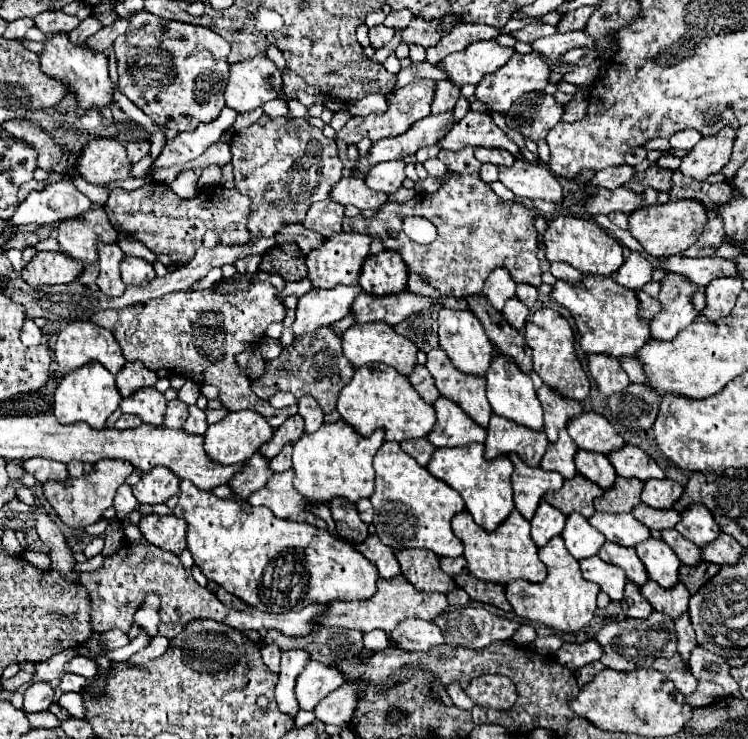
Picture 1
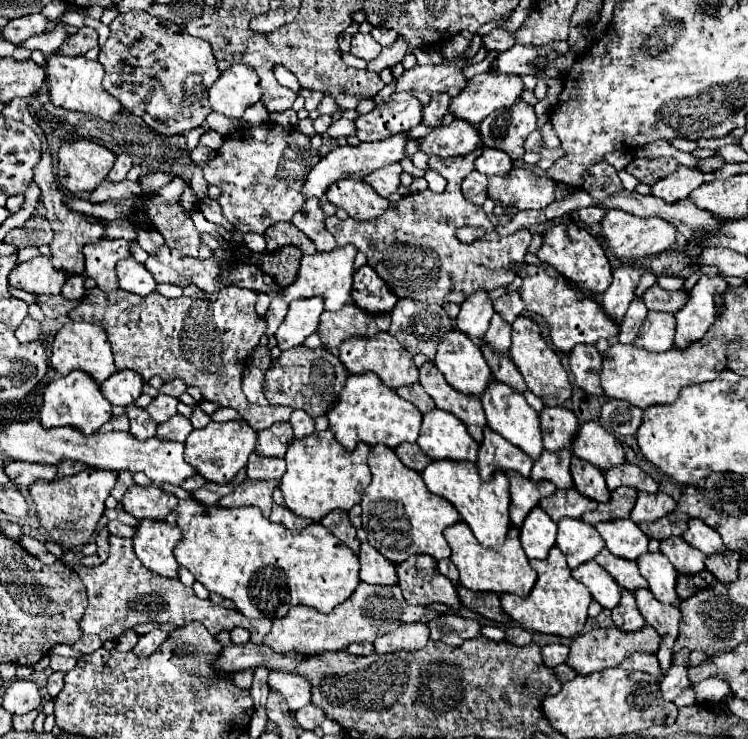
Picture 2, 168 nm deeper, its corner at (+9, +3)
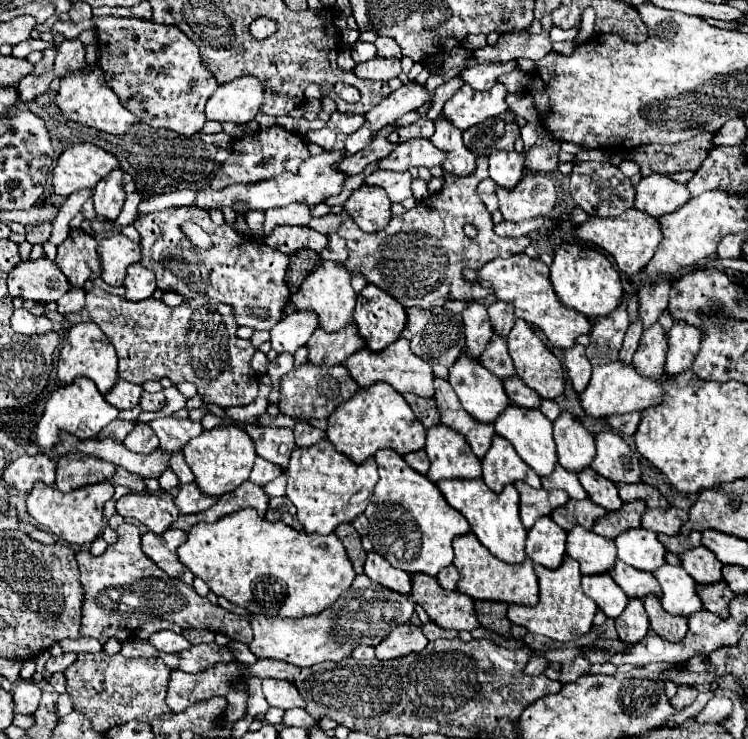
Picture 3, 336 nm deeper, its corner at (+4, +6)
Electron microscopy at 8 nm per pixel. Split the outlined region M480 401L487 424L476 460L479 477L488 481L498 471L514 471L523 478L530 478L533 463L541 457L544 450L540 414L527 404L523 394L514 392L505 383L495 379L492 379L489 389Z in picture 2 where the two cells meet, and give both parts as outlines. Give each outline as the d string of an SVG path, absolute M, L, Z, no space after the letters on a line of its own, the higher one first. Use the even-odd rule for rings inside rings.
M492 379L489 389L486 390L480 401L483 405L483 411L485 411L486 427L517 446L518 449L522 450L522 453L527 454L533 461L541 457L544 445L540 427L540 414L527 404L528 402L523 394L518 394L509 389L509 386L506 386L505 383Z
M484 428L484 437L479 445L476 466L481 480L488 481L498 471L514 471L523 478L530 478L534 461L521 449L501 435Z

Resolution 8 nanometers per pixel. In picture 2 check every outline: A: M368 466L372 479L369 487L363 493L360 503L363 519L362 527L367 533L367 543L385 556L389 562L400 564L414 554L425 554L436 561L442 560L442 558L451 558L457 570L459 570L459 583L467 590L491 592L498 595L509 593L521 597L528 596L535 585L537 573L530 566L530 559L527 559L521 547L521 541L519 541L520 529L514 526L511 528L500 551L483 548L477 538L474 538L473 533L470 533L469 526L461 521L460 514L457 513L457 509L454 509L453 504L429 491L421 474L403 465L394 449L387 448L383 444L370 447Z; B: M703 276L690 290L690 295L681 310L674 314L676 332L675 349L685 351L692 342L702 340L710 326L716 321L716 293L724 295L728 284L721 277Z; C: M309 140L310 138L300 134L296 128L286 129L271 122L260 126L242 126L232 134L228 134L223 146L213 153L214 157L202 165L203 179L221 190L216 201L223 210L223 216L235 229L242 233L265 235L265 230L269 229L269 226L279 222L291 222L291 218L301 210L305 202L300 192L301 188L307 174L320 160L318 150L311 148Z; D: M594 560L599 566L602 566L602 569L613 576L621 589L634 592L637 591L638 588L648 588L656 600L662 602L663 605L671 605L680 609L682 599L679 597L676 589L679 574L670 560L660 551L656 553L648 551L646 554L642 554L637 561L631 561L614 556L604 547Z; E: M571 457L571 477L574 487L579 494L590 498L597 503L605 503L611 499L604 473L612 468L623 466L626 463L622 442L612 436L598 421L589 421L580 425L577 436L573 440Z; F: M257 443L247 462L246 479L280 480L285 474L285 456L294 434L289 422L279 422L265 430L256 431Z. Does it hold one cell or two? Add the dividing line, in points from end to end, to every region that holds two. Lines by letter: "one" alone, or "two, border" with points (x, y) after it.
A: two, border (460, 521), (450, 525), (443, 531), (444, 539), (449, 546), (450, 557)
B: one
C: one
D: two, border (636, 561), (639, 573), (647, 582), (648, 587)
E: two, border (573, 455), (588, 461), (604, 472)
F: two, border (254, 453), (268, 456), (282, 458)

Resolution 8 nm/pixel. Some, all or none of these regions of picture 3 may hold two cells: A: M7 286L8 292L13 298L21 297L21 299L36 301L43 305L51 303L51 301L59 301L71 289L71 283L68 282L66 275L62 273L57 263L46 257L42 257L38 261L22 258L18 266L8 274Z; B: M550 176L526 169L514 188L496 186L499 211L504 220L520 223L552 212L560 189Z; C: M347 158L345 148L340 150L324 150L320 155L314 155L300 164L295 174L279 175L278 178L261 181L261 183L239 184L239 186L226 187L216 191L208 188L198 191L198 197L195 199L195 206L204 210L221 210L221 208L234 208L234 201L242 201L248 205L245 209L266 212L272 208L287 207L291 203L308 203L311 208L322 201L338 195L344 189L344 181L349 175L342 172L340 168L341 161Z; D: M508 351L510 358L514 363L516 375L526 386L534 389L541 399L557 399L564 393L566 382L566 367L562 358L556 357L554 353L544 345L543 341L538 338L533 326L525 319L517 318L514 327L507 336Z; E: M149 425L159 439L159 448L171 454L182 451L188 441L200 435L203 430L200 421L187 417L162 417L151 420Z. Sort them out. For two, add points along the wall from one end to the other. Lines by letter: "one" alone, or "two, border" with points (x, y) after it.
A: one
B: one
C: one
D: one
E: one

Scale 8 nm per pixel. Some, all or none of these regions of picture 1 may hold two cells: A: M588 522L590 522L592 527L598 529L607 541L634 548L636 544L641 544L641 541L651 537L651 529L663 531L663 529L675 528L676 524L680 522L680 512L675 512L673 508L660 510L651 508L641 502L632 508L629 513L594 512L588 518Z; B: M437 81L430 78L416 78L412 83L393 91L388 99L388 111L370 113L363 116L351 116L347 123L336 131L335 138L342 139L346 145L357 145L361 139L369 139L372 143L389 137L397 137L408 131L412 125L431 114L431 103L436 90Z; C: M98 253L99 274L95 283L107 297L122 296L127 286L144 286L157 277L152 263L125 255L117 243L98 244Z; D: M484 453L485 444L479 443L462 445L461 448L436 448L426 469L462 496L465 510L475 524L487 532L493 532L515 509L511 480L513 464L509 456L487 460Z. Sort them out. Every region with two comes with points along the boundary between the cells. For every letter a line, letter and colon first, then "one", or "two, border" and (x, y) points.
A: two, border (629, 513), (640, 521), (650, 529)
B: one
C: two, border (125, 255), (121, 259), (118, 268), (121, 280), (127, 285)
D: one

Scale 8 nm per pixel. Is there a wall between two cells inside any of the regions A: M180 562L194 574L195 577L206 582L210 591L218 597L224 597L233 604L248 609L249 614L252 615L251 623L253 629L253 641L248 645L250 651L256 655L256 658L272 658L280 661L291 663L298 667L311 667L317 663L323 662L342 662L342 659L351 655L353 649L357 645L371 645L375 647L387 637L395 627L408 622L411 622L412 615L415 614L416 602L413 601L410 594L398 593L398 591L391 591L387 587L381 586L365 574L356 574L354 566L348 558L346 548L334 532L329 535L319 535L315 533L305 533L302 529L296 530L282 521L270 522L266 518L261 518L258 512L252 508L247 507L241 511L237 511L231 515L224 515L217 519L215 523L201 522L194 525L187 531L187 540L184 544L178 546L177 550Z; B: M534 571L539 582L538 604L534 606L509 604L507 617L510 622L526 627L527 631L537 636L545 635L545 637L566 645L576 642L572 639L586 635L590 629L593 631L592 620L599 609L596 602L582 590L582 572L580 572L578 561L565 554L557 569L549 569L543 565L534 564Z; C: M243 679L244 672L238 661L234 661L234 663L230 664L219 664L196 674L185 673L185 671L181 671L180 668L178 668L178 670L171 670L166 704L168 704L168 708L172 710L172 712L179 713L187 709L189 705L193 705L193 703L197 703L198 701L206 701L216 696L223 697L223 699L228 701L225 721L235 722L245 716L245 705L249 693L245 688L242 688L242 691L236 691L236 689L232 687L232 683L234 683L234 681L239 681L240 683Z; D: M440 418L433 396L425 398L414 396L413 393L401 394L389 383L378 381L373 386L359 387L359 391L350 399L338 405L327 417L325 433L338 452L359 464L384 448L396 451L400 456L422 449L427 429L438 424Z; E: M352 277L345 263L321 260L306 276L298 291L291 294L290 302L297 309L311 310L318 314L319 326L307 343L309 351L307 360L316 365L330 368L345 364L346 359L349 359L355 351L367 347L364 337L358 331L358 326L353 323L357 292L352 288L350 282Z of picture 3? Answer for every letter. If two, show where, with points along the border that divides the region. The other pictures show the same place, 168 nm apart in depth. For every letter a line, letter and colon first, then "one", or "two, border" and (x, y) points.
A: two, border (357, 574), (339, 597), (319, 612), (298, 618), (260, 614), (252, 616)
B: one
C: one
D: two, border (403, 394), (403, 398), (426, 430)
E: two, border (352, 321), (350, 320), (336, 330), (326, 330), (319, 326)

